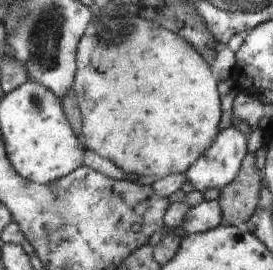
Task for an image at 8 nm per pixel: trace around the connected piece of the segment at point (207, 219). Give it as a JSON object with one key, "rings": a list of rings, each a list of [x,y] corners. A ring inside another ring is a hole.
{"rings":[[[204,200],[198,206],[190,207],[182,227],[188,234],[204,233],[224,224],[222,208],[217,200]]]}

